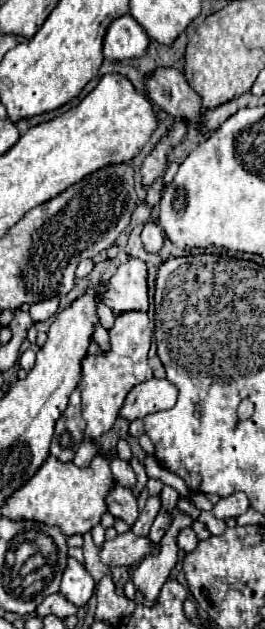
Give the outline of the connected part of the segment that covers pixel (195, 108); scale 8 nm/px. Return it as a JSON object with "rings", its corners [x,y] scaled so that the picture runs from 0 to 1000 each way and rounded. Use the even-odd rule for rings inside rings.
{"rings":[[[653,107],[577,113],[555,122],[555,148],[577,164],[653,186],[743,196],[766,183],[758,154],[706,132],[698,119]]]}

